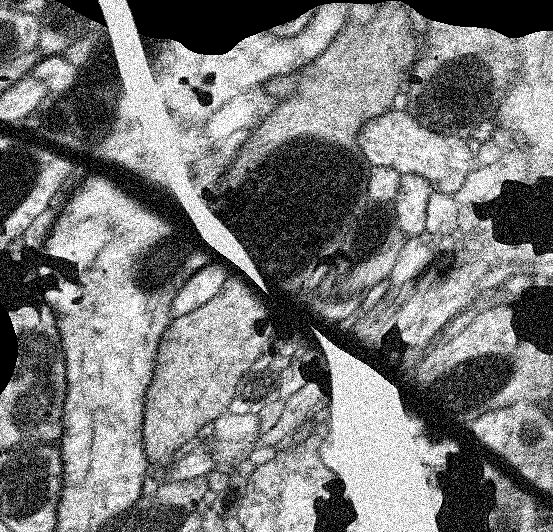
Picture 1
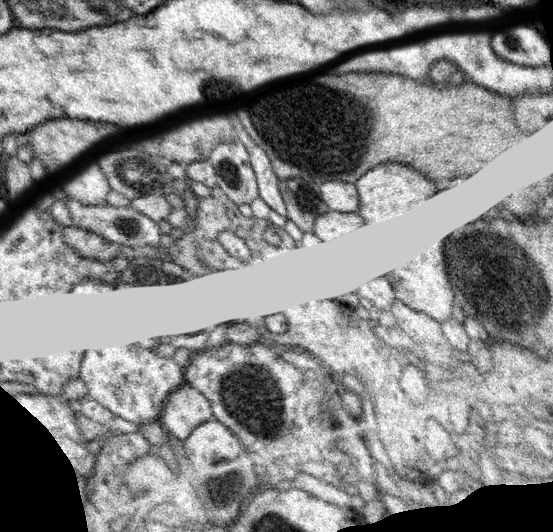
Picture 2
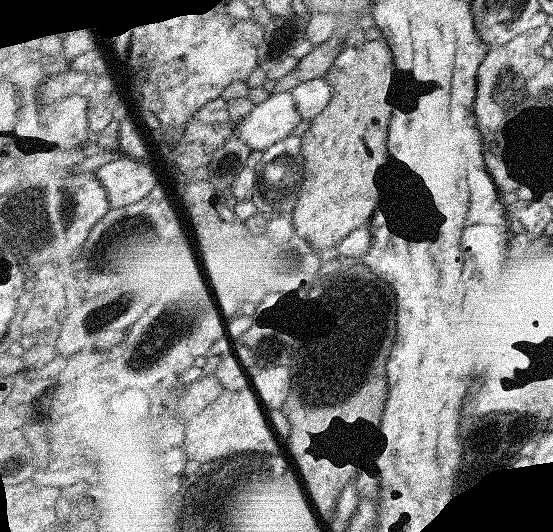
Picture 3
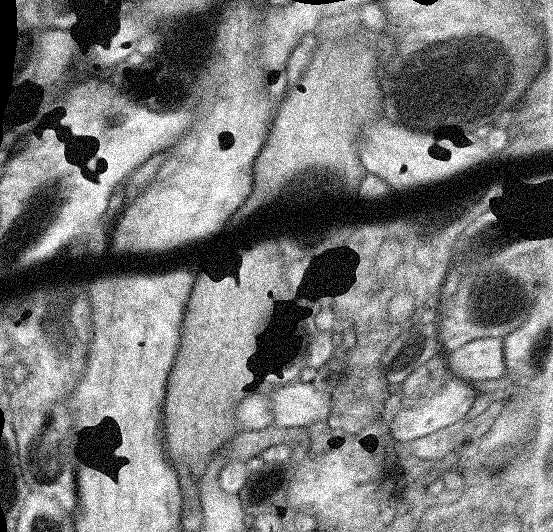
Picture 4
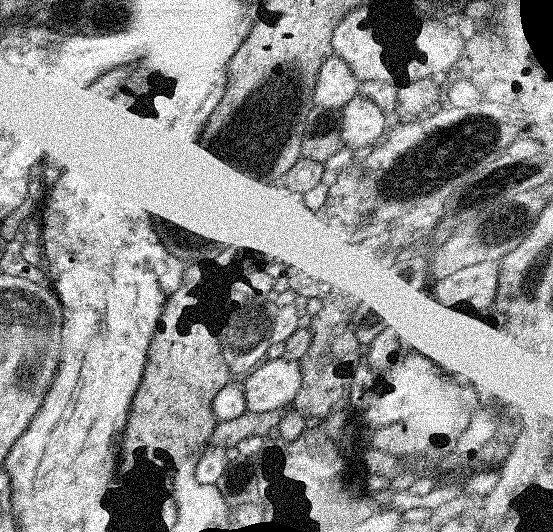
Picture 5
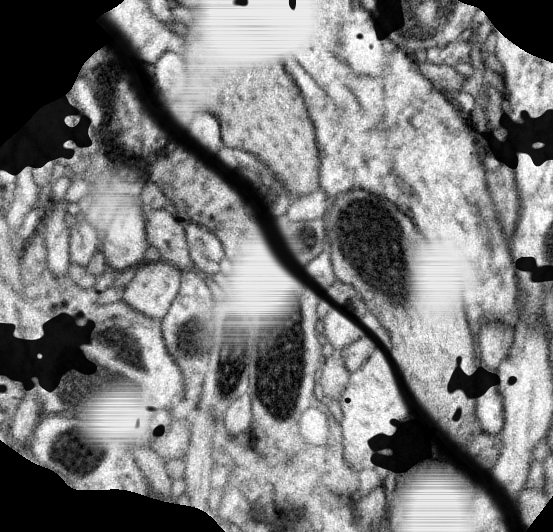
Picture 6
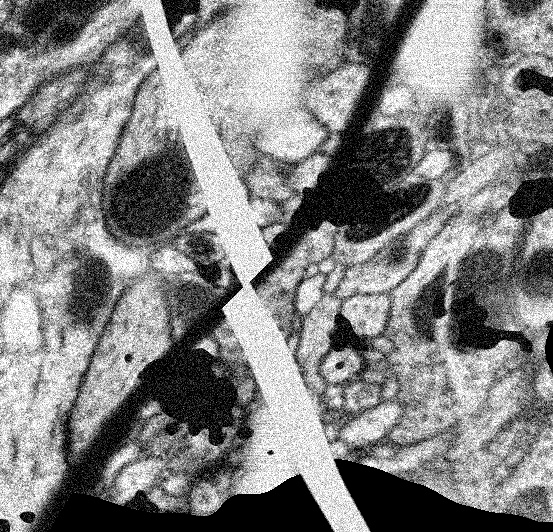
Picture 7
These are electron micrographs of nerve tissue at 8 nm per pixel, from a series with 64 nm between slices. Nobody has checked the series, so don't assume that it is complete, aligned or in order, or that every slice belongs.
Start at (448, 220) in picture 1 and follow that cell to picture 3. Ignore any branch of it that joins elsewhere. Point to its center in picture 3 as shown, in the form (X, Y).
(231, 373)

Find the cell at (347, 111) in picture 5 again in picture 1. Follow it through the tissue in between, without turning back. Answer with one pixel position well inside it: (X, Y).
(411, 201)

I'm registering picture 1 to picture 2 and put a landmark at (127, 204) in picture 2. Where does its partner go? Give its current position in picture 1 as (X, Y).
(280, 402)

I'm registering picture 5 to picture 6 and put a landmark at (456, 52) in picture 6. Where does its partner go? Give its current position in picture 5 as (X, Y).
(15, 267)

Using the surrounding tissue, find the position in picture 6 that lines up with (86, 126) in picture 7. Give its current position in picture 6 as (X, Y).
(458, 219)

